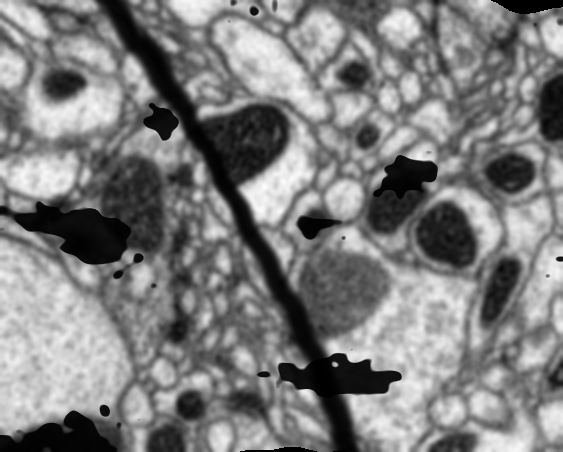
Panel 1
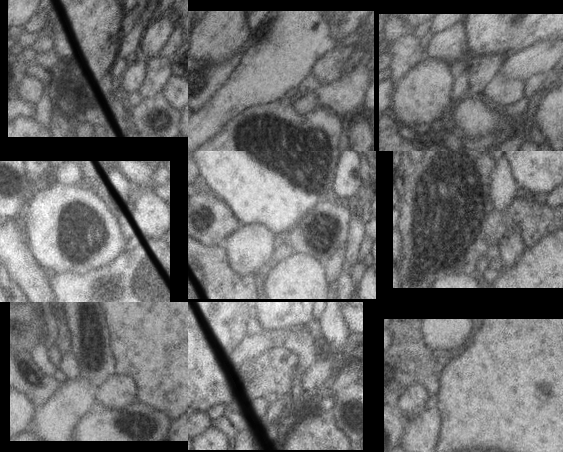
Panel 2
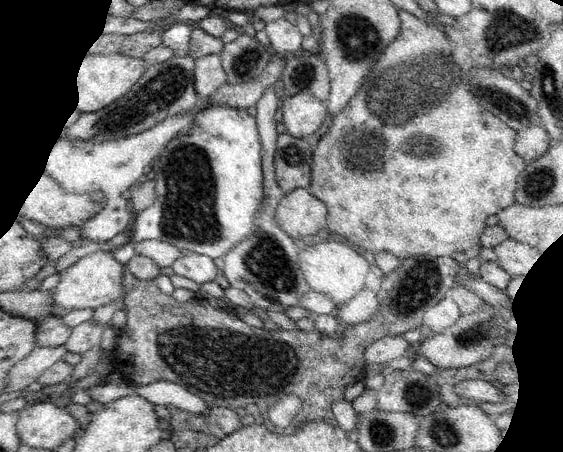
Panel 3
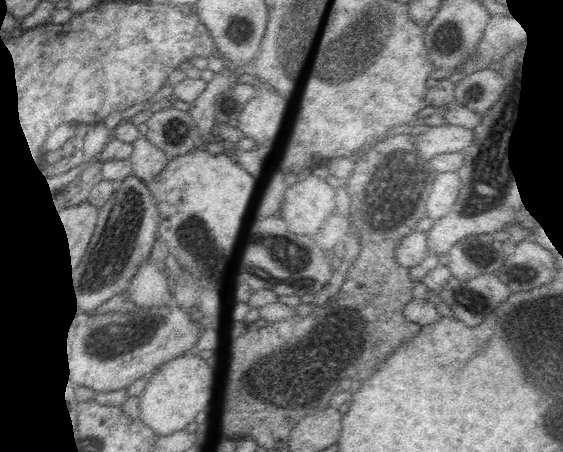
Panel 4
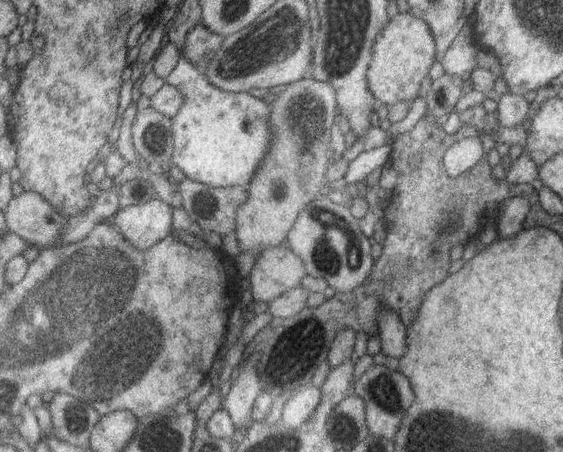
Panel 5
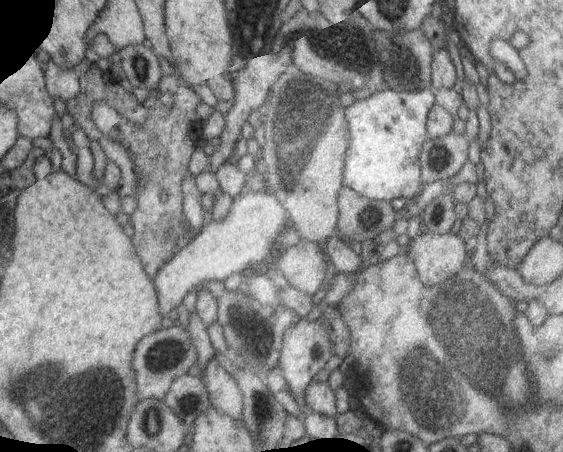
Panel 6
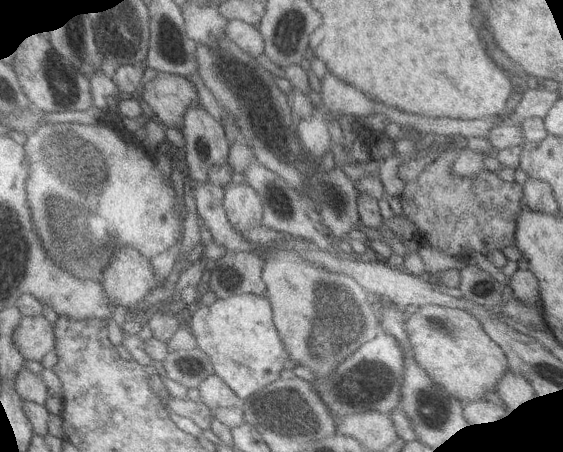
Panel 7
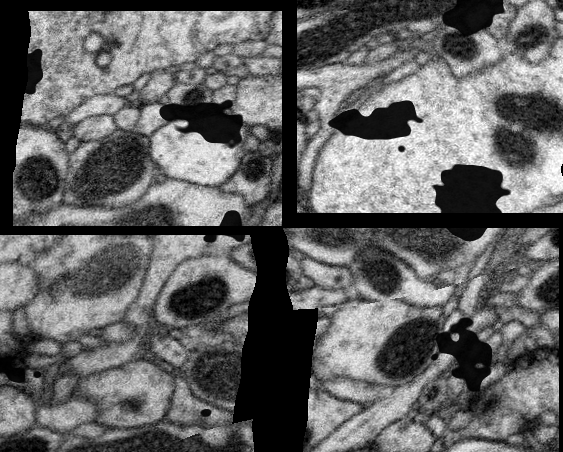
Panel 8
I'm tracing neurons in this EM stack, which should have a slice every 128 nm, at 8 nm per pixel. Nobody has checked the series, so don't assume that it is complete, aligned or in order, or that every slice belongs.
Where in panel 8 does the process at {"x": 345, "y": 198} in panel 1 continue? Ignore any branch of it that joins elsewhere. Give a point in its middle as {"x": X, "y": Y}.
{"x": 10, "y": 286}

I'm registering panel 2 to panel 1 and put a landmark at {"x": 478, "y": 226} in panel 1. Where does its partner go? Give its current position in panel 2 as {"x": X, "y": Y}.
{"x": 56, "y": 233}

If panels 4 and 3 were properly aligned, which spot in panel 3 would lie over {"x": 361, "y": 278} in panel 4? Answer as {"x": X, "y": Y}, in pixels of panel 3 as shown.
{"x": 326, "y": 337}

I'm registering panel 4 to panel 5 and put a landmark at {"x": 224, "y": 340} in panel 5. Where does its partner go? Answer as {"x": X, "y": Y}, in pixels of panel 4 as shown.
{"x": 354, "y": 130}

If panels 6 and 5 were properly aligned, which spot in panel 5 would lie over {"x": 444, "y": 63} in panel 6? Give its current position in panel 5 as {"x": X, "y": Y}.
{"x": 171, "y": 43}

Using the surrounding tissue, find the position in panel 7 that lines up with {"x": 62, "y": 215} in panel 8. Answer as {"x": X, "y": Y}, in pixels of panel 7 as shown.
{"x": 346, "y": 441}

